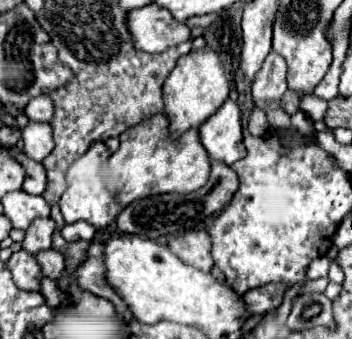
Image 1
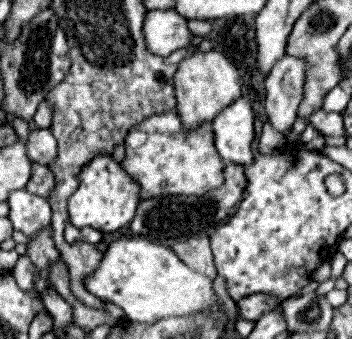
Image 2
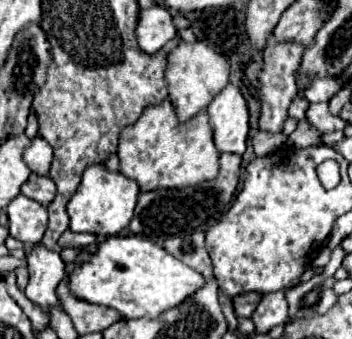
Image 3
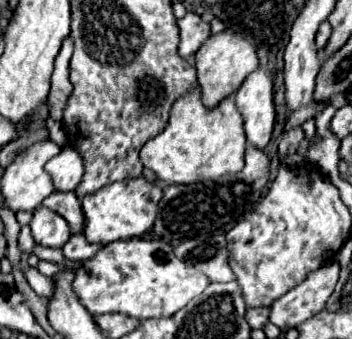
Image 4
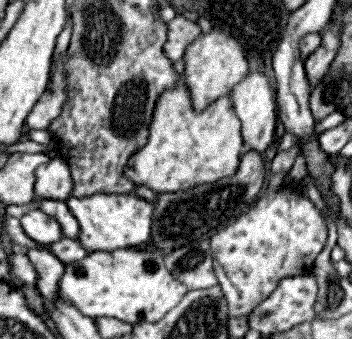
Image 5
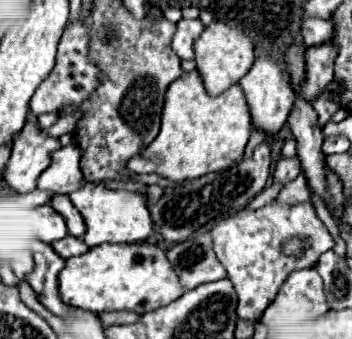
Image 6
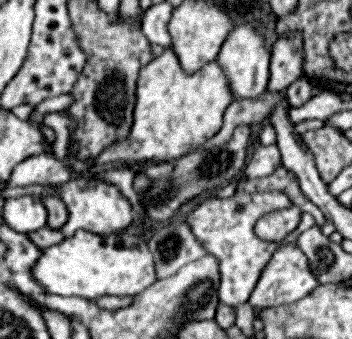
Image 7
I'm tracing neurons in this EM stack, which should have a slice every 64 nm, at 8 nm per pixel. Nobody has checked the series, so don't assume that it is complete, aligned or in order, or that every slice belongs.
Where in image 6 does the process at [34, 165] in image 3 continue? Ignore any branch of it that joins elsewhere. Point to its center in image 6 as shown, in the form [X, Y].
[64, 176]

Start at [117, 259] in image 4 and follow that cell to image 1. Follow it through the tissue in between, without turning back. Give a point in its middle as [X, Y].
[155, 284]

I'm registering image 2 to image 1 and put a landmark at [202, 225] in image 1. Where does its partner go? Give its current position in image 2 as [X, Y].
[208, 233]

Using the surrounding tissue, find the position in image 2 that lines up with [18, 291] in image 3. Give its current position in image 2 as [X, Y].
[20, 287]

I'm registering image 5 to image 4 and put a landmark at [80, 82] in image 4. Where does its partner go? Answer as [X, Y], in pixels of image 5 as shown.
[67, 90]

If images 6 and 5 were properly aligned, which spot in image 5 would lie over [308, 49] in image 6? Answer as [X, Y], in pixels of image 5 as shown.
[301, 55]

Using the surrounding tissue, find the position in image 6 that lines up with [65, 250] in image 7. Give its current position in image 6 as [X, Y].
[85, 263]

